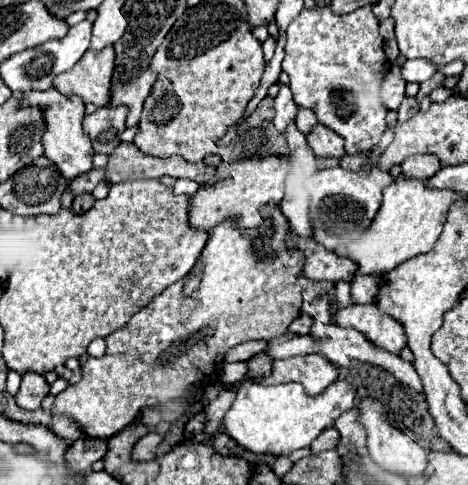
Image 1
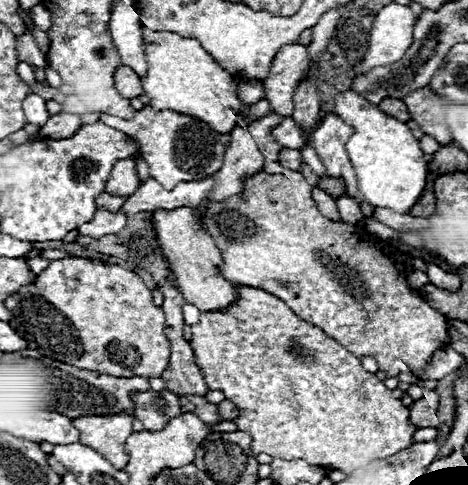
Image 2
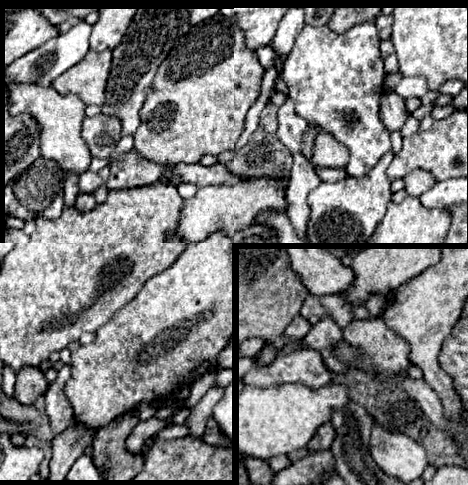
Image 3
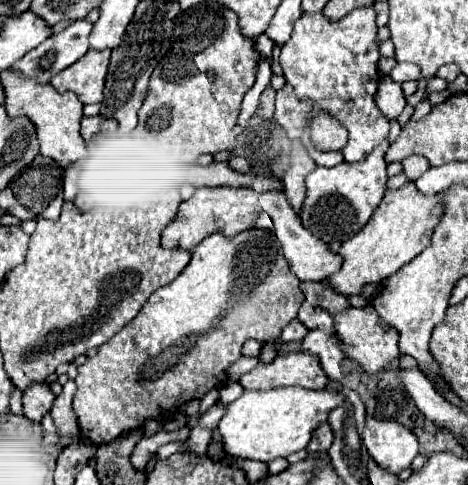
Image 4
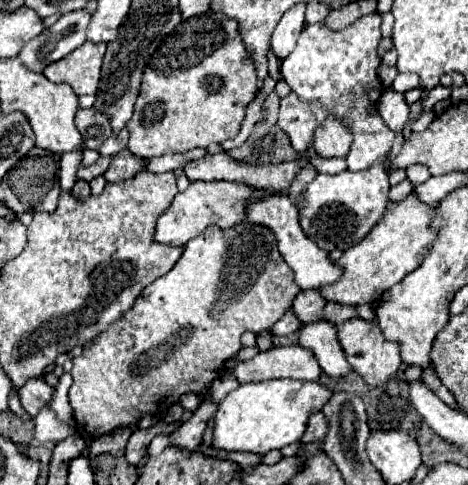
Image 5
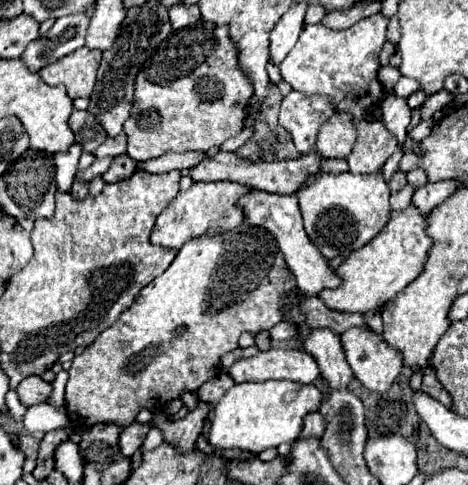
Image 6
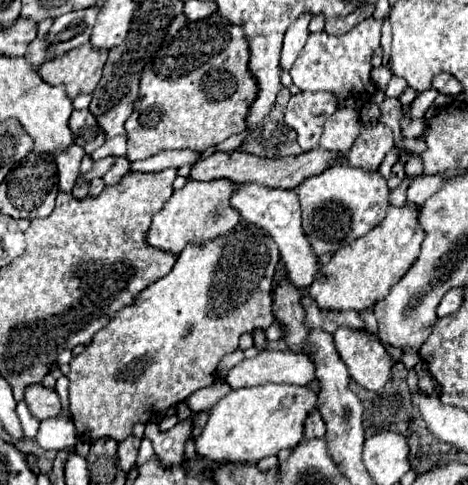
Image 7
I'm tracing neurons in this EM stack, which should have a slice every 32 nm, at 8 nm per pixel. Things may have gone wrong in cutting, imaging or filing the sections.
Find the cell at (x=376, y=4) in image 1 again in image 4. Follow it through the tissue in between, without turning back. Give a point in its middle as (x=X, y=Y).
(x=382, y=8)

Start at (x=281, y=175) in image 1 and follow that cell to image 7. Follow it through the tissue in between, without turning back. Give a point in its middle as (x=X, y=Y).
(x=199, y=212)

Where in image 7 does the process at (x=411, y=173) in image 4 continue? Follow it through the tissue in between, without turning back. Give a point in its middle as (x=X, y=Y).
(x=414, y=168)

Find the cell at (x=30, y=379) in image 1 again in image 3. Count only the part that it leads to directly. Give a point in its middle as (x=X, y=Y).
(x=31, y=384)

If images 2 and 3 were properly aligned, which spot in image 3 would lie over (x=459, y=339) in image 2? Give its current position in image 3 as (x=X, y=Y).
(x=78, y=435)

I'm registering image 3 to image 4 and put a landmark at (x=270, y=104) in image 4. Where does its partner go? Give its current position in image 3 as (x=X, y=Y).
(x=272, y=120)

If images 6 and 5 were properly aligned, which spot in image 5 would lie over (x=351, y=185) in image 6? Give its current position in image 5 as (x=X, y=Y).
(x=349, y=181)

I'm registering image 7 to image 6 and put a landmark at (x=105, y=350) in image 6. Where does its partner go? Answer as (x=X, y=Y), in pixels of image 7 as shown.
(x=104, y=352)

